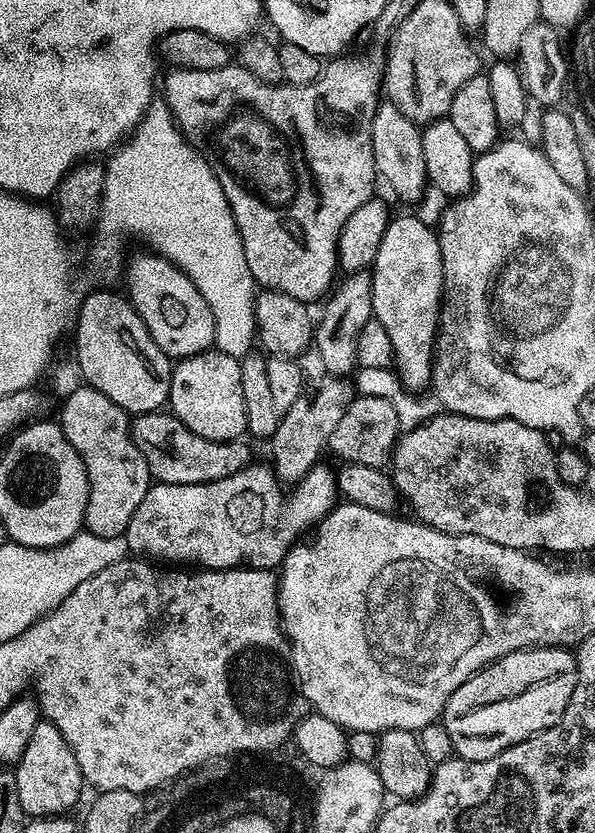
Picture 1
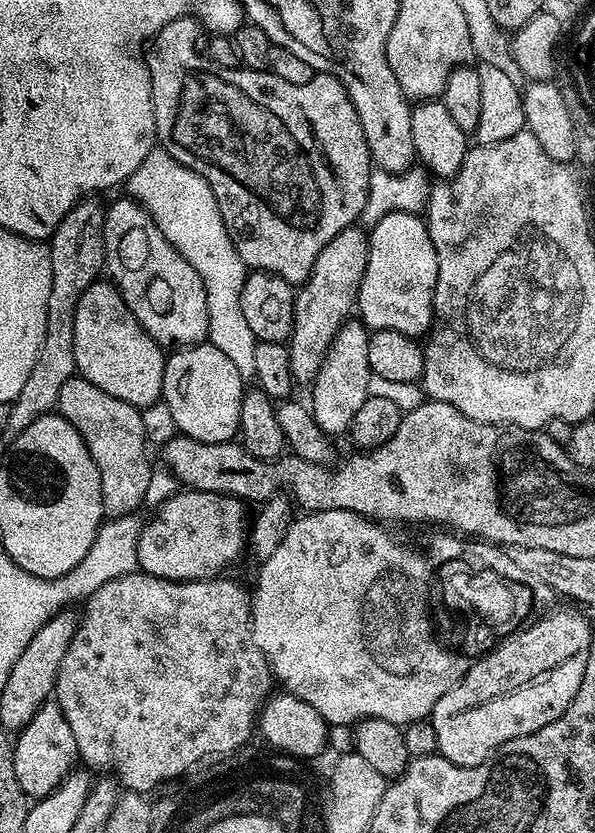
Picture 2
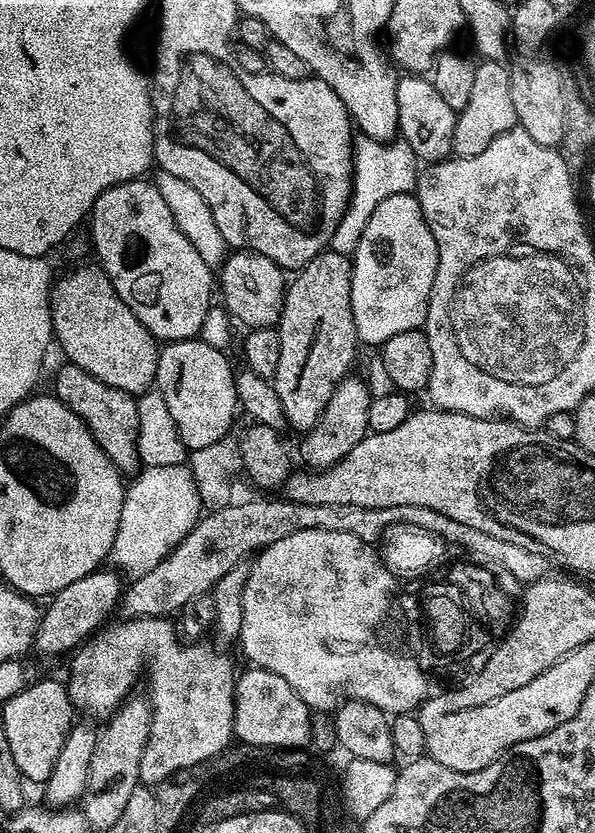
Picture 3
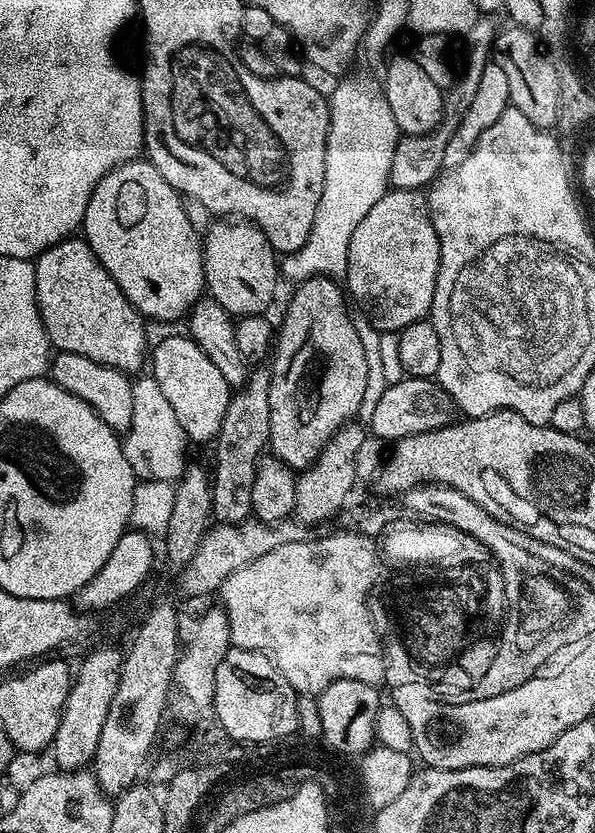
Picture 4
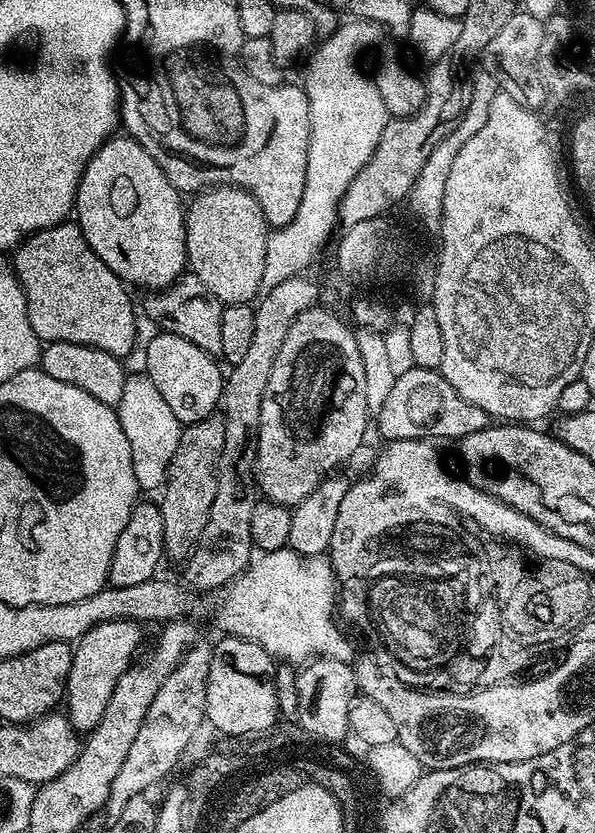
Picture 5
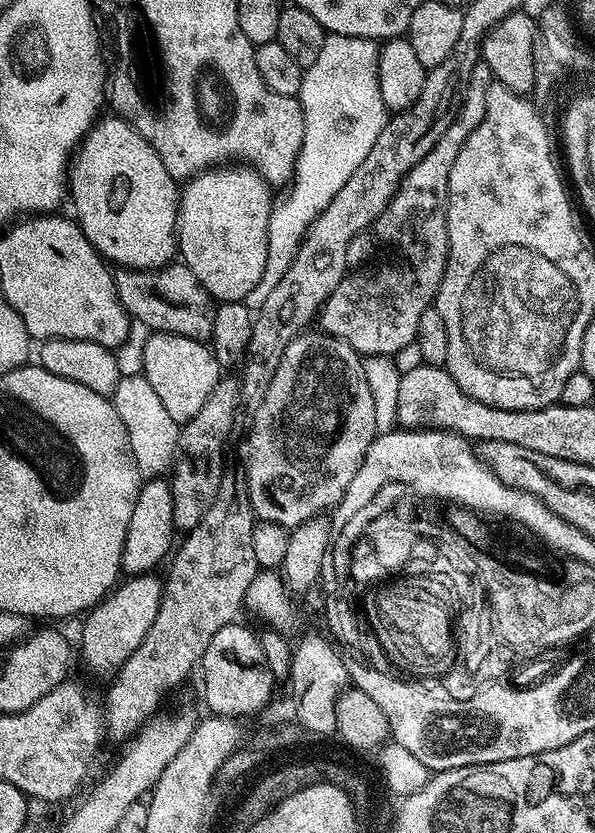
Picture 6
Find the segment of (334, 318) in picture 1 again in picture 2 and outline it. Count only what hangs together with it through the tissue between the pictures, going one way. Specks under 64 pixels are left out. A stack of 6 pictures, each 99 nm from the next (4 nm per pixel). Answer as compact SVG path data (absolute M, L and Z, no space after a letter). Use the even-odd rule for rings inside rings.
M359 318L345 320L334 338L330 350L324 355L320 373L310 385L312 417L314 422L318 422L321 431L329 438L337 438L336 436L342 435L343 432L345 435L351 429L358 410L362 410L362 406L368 401L368 387L372 377L370 357L366 355L370 351L369 335L369 329L363 320Z

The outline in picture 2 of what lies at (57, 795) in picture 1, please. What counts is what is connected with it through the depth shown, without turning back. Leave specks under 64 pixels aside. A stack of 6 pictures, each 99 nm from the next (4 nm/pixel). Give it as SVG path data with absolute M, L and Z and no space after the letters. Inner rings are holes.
M54 702L42 705L38 714L34 714L26 727L20 729L12 749L18 783L29 798L49 796L78 764L70 722L66 722L66 714L62 714L62 710Z

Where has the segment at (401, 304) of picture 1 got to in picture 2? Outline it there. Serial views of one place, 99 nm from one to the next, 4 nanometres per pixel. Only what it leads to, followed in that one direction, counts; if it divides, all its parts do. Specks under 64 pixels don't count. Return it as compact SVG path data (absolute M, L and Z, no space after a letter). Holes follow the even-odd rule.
M414 212L386 214L386 218L371 225L368 232L366 274L362 274L362 286L360 293L356 295L359 319L372 330L385 328L398 330L398 334L423 337L432 327L432 299L437 278L438 258L434 250L434 242L430 242L427 223Z

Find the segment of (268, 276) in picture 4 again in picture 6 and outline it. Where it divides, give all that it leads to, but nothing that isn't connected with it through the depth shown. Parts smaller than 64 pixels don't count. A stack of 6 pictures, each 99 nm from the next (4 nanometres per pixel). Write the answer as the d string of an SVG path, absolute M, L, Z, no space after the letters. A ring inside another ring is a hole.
M213 166L197 172L183 185L178 256L213 300L247 301L269 271L268 227L274 207L271 191L268 181L252 166Z

